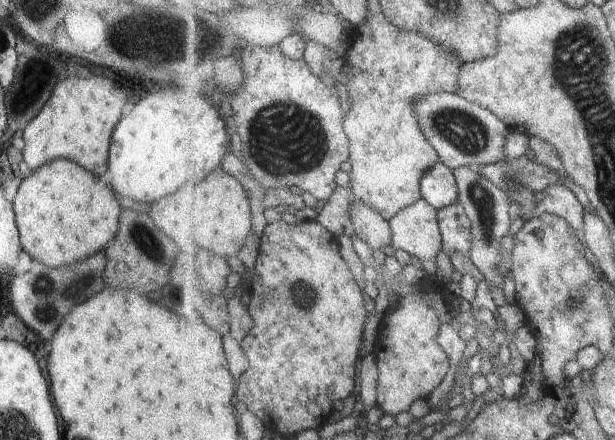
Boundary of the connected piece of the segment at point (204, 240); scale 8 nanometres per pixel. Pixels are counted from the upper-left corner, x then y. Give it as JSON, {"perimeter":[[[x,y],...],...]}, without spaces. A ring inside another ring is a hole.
{"perimeter":[[[217,168],[197,185],[182,185],[173,193],[158,199],[155,203],[150,203],[147,205],[145,213],[169,239],[176,243],[179,252],[208,249],[226,260],[231,256],[236,256],[241,251],[241,247],[245,245],[245,235],[251,233],[251,219],[253,219],[251,217],[251,201],[243,189],[243,185],[236,177],[222,171],[221,168]]]}

